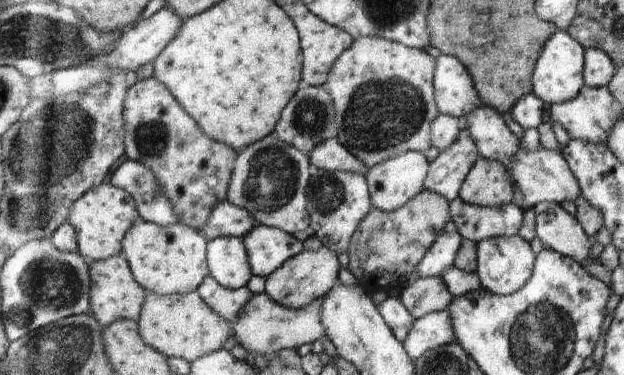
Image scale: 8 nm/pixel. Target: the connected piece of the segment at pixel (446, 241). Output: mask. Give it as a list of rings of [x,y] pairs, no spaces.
[[[451,219],[451,225],[447,225],[447,233],[443,233],[439,241],[435,240],[435,249],[431,249],[431,253],[427,253],[427,261],[419,265],[419,277],[441,276],[446,269],[453,267],[462,243],[461,231]]]

